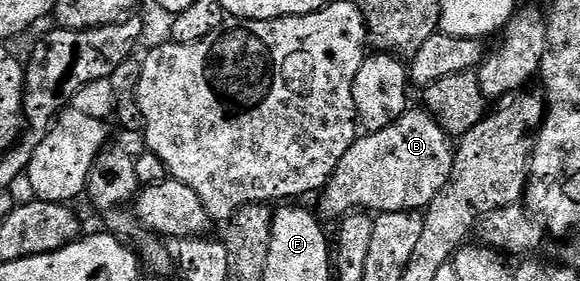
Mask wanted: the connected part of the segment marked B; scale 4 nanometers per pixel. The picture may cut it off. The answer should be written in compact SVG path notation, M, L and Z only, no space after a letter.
M410 108L392 126L357 137L319 195L319 213L325 219L339 220L353 212L423 211L450 180L453 153L453 139L431 114L423 108Z

